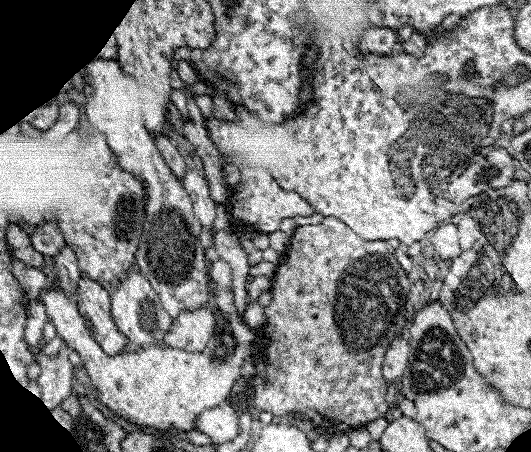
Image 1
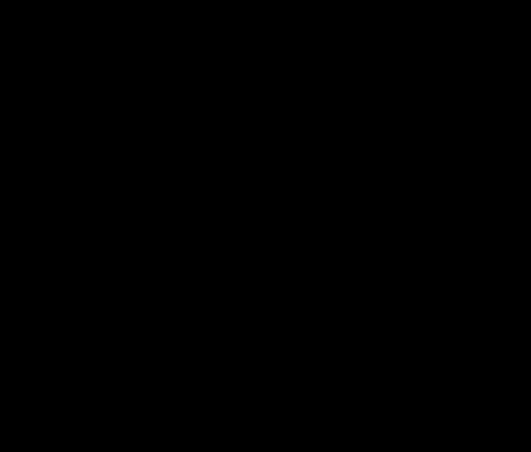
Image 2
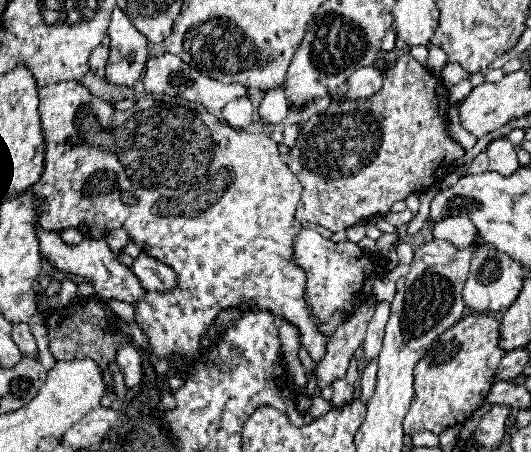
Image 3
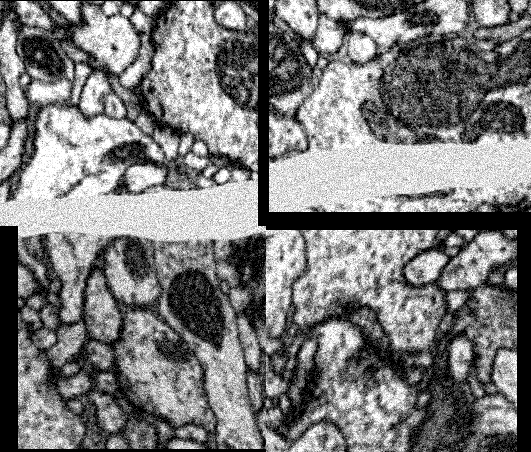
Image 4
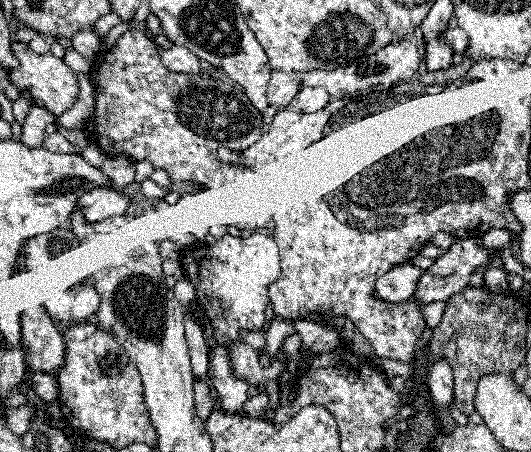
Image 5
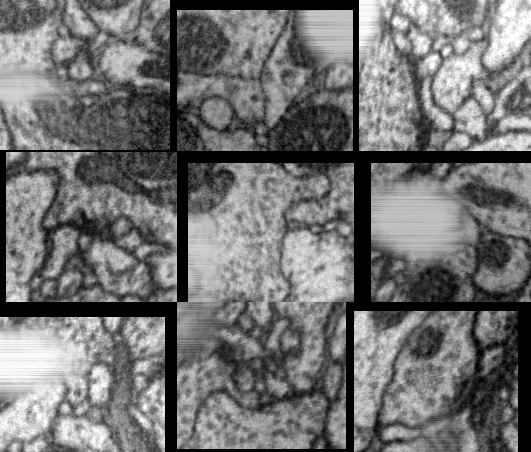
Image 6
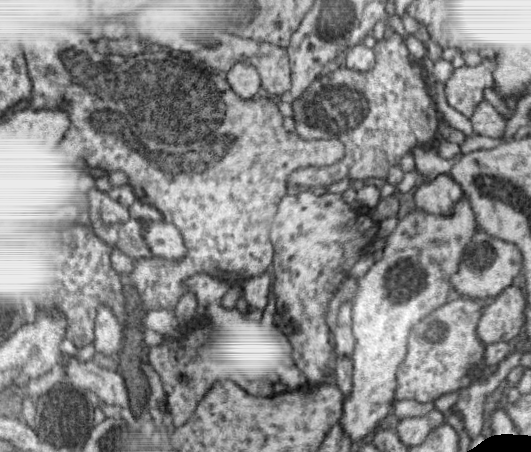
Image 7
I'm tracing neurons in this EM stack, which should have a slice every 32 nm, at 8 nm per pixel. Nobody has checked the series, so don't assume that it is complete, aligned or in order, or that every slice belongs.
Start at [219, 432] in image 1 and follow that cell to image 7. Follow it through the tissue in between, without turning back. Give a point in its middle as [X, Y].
[488, 121]

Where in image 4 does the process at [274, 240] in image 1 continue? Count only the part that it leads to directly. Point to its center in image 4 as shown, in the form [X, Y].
[240, 175]

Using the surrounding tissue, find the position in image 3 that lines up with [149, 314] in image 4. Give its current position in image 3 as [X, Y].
[471, 317]

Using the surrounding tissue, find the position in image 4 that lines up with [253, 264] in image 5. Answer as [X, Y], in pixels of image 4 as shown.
[278, 264]

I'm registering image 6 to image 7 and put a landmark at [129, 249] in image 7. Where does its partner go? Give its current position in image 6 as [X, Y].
[142, 292]

